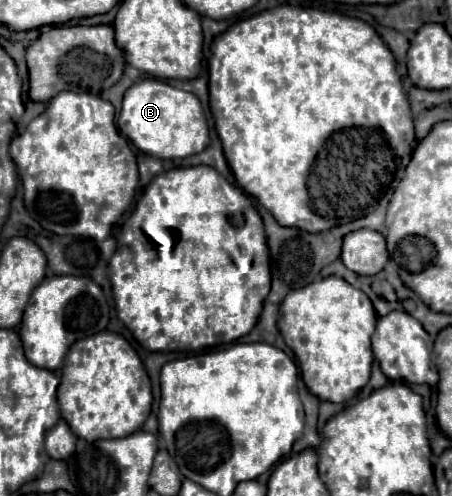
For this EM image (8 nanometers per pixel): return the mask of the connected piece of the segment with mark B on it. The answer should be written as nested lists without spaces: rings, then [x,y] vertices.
[[[141,79],[125,91],[117,125],[121,135],[131,139],[137,149],[159,159],[189,157],[201,153],[209,145],[207,119],[199,99],[159,79]]]

